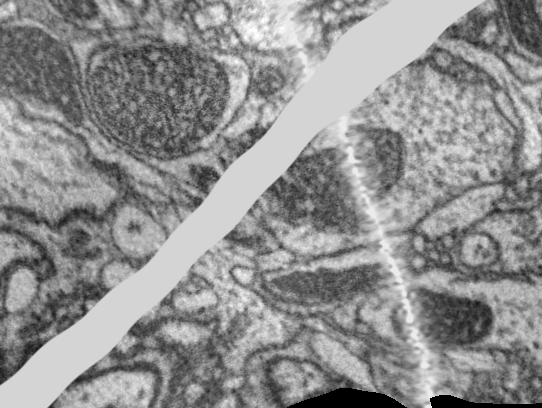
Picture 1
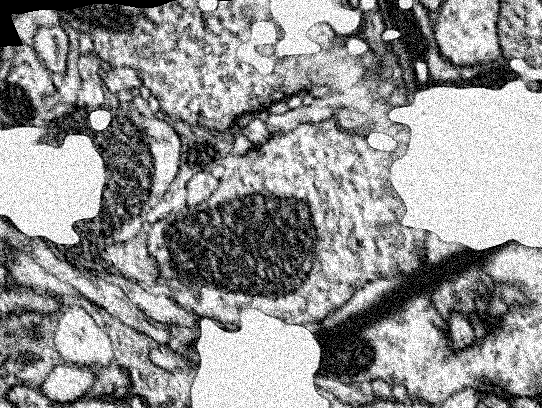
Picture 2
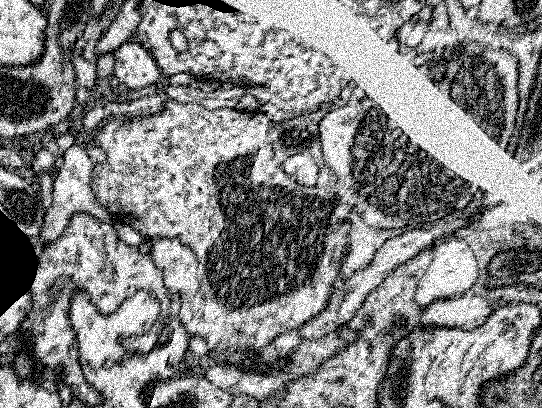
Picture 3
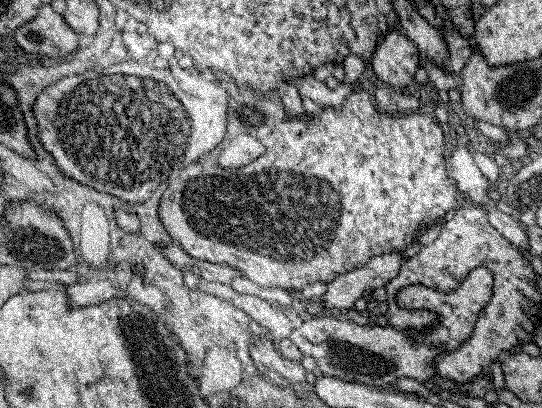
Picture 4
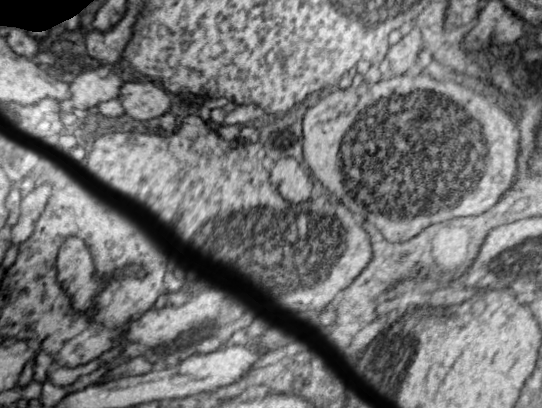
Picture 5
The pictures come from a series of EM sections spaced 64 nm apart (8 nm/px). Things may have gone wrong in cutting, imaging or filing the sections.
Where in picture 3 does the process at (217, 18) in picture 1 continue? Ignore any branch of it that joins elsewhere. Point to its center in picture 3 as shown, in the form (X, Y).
(411, 35)

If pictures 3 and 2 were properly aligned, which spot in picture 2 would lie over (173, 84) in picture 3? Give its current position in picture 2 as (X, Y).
(324, 99)

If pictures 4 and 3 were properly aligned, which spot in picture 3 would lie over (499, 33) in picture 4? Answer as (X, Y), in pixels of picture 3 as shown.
(29, 38)

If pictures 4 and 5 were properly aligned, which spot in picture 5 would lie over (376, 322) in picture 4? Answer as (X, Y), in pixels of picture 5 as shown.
(171, 295)

